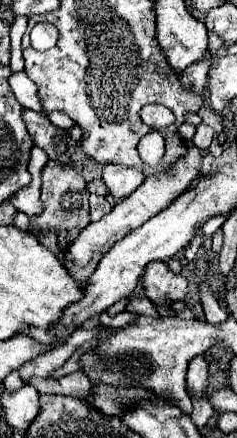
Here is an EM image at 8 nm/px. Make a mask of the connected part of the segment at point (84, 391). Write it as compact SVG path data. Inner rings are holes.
M70 373L60 379L48 377L48 379L32 379L32 387L36 387L42 395L44 393L56 393L56 395L68 395L78 399L90 399L90 379L84 373Z

